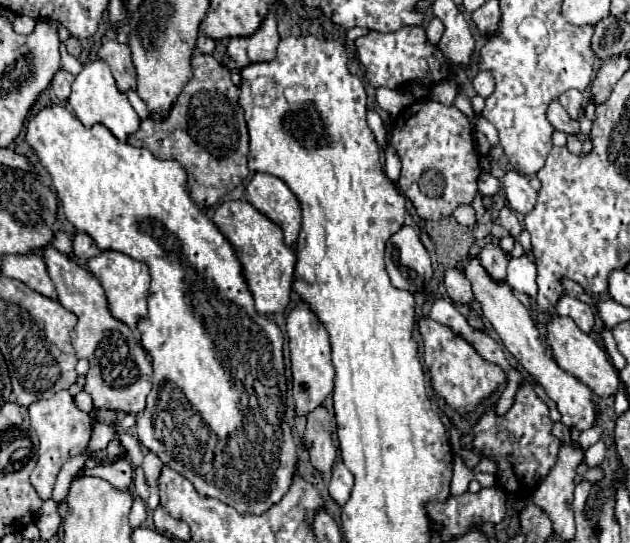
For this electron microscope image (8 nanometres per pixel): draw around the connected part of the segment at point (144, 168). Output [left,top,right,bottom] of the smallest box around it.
[27,107,297,515]

